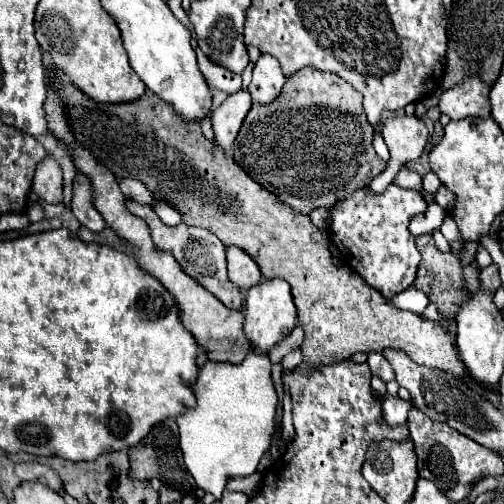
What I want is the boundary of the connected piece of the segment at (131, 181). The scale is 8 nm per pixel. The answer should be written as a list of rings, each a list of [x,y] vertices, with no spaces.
[[[123,178],[119,183],[120,189],[127,199],[141,204],[152,205],[155,202],[153,194],[146,186],[135,178]]]

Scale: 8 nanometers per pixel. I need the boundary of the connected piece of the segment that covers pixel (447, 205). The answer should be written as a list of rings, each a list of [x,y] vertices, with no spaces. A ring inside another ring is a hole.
[[[442,186],[436,192],[436,204],[440,204],[444,210],[452,210],[454,208],[454,202],[456,202],[456,196],[446,186]]]

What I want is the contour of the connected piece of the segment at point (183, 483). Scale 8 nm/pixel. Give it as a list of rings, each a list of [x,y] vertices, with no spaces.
[[[166,420],[166,422],[158,424],[158,426],[154,426],[150,430],[150,434],[140,444],[128,448],[128,456],[130,456],[130,472],[128,472],[128,476],[132,480],[158,478],[166,488],[178,490],[182,494],[194,494],[198,490],[194,480],[188,476],[188,470],[184,468],[184,462],[182,462],[182,456],[180,456],[176,420]]]

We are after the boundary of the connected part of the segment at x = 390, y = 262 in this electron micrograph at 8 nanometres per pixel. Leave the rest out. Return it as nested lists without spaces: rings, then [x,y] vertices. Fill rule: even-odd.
[[[390,184],[384,194],[372,196],[372,192],[364,192],[362,188],[362,192],[352,196],[352,200],[344,200],[330,210],[330,240],[340,250],[344,262],[388,300],[414,284],[420,252],[416,250],[414,236],[408,232],[408,220],[422,214],[426,208],[428,204],[418,190]]]

